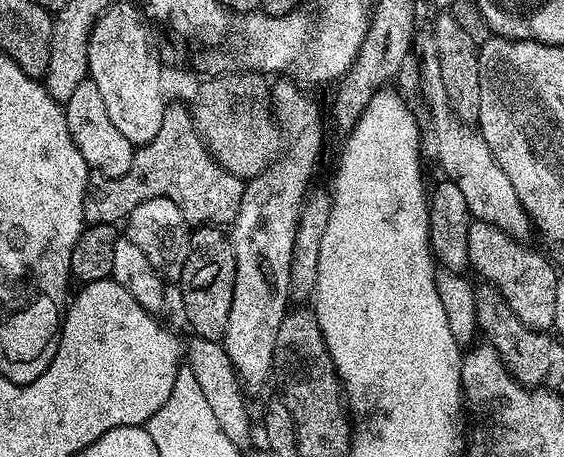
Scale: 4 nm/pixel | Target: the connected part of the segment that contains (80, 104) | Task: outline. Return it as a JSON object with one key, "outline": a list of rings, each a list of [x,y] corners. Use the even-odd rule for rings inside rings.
{"outline":[[[86,80],[78,84],[74,96],[63,103],[66,124],[70,128],[70,136],[82,152],[82,160],[86,160],[89,171],[103,174],[105,178],[120,178],[134,166],[134,147],[122,132],[118,132],[117,126],[110,121],[110,115],[106,113],[106,103],[102,101],[102,92],[98,84]]]}

